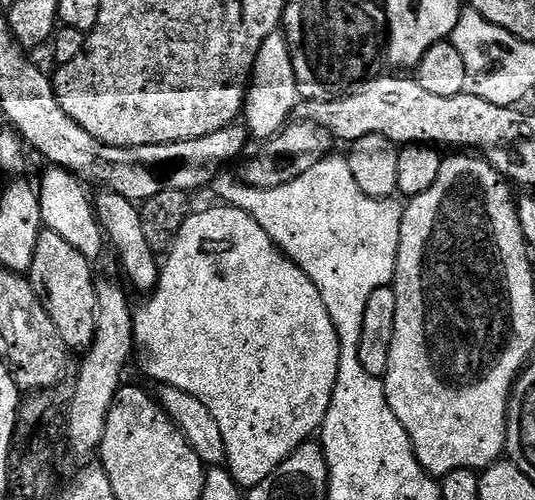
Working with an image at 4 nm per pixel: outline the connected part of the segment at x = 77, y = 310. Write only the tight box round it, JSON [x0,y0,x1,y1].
[28,230,97,350]

